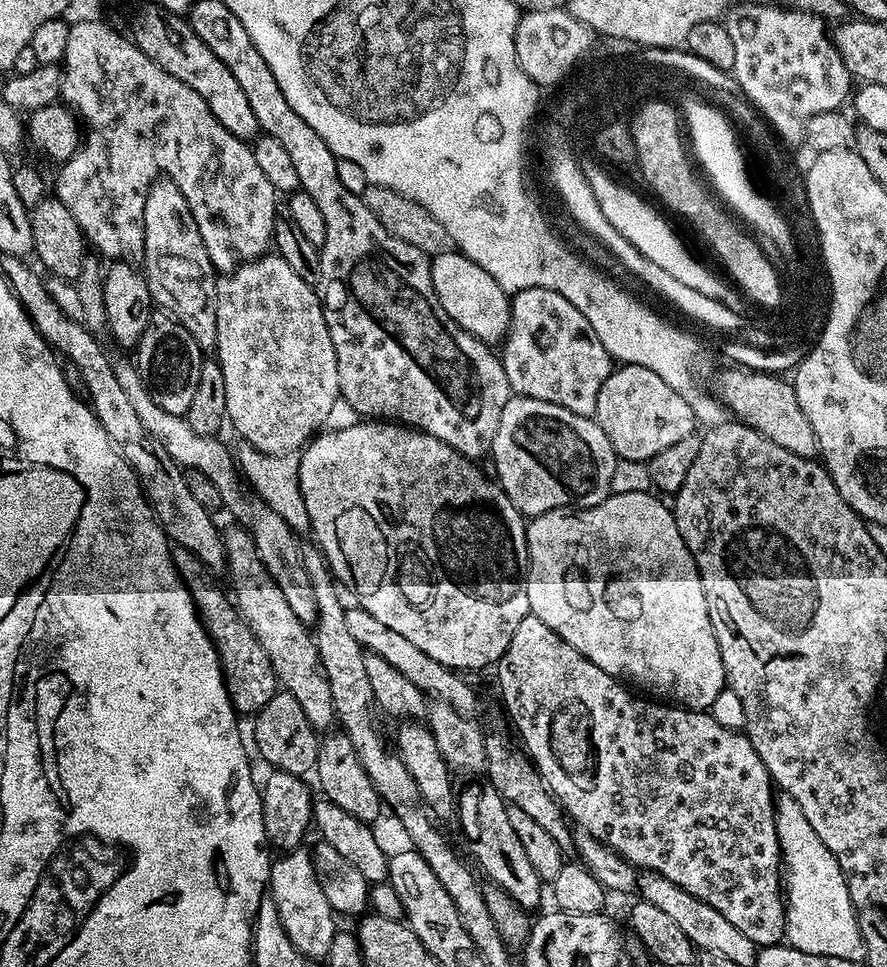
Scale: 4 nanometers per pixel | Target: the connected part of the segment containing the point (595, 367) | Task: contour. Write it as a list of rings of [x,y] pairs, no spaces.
[[[542,286],[511,293],[510,303],[512,317],[498,355],[513,393],[595,417],[598,390],[612,373],[614,361],[606,346],[598,342],[598,334],[590,330],[590,322],[582,318],[574,302],[566,302],[562,294]]]

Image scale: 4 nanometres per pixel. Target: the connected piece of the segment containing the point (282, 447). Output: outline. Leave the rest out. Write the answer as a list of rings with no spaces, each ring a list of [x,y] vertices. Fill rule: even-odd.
[[[265,254],[257,260],[249,260],[235,268],[233,272],[221,275],[216,282],[216,347],[215,359],[222,366],[222,378],[226,378],[226,410],[229,425],[241,435],[240,438],[255,449],[269,456],[285,456],[303,449],[313,436],[327,425],[328,415],[336,400],[341,399],[338,382],[338,358],[334,354],[334,342],[330,342],[330,330],[326,326],[324,307],[320,305],[320,297],[313,285],[298,278],[298,273],[290,267],[278,254]]]

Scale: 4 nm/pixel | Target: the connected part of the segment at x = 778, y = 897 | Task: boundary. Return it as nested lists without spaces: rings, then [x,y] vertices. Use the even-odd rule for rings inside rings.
[[[531,614],[522,618],[522,622],[518,622],[518,630],[514,630],[514,638],[510,638],[510,646],[506,646],[502,658],[496,661],[494,671],[496,680],[500,683],[504,708],[520,735],[519,743],[523,751],[536,765],[541,780],[552,793],[556,803],[574,821],[577,829],[589,832],[596,840],[615,850],[623,860],[629,860],[631,864],[636,865],[637,869],[662,874],[670,878],[670,882],[682,886],[682,890],[686,890],[694,898],[714,906],[714,910],[718,910],[722,918],[727,918],[733,926],[742,930],[742,934],[750,938],[750,942],[767,946],[781,943],[785,939],[786,896],[782,891],[782,857],[780,839],[776,833],[776,800],[774,795],[772,796],[772,775],[766,770],[762,758],[758,758],[758,750],[754,750],[743,731],[720,726],[712,717],[711,711],[657,702],[629,690],[617,677],[606,674],[606,670],[598,670],[598,666],[594,666],[590,658],[582,658],[582,654],[578,654],[578,650],[574,650],[570,642],[558,638],[558,634],[554,634],[554,630],[546,626],[546,622]]]

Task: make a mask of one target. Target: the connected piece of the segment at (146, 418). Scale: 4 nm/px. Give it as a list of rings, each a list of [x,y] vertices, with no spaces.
[[[113,359],[112,369],[114,370],[114,378],[118,378],[118,383],[121,384],[126,398],[130,398],[130,402],[133,404],[138,418],[141,419],[142,426],[145,427],[148,436],[161,443],[162,448],[170,454],[172,460],[179,466],[200,470],[204,473],[218,487],[222,503],[227,509],[232,509],[234,513],[240,516],[247,512],[248,521],[246,524],[254,538],[255,548],[258,550],[259,557],[270,576],[278,582],[278,590],[282,590],[286,602],[294,609],[294,614],[298,614],[301,622],[309,626],[315,625],[314,588],[310,586],[310,578],[300,561],[301,543],[298,541],[297,533],[293,532],[292,527],[286,522],[282,522],[282,518],[275,514],[274,510],[270,510],[263,501],[254,500],[254,503],[246,510],[245,500],[239,490],[234,487],[237,482],[240,482],[240,476],[233,451],[230,448],[227,449],[225,444],[219,441],[219,437],[195,434],[185,417],[166,414],[166,410],[162,410],[162,406],[158,406],[158,402],[154,402],[150,390],[142,382],[140,371],[131,359]]]

